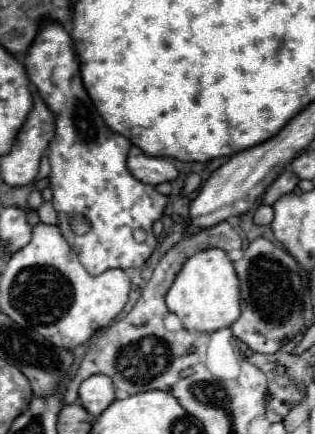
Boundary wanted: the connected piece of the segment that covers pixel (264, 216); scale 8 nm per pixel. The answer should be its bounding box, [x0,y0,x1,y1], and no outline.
[253,205,273,225]

